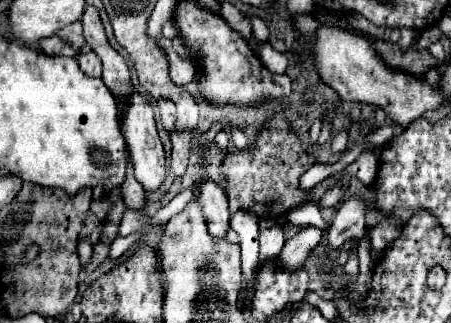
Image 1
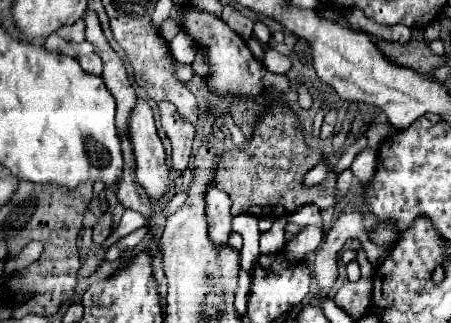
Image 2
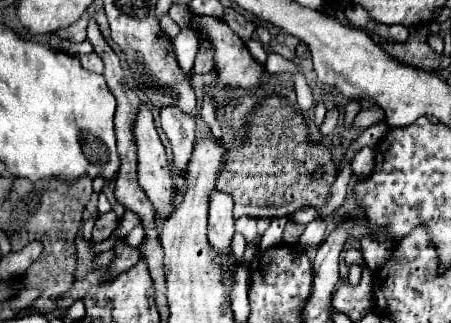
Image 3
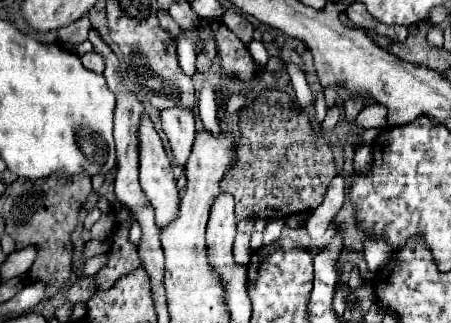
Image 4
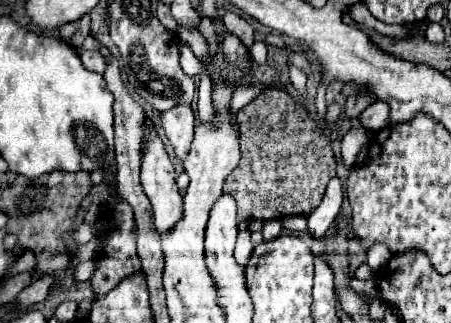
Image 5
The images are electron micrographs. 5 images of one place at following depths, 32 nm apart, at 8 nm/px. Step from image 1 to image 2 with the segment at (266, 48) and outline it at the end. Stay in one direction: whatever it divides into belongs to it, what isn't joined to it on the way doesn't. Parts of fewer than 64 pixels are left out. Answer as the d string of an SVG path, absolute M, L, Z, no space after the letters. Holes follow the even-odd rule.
M268 48L266 56L264 56L264 66L274 74L285 74L292 68L292 62L290 62L288 57Z

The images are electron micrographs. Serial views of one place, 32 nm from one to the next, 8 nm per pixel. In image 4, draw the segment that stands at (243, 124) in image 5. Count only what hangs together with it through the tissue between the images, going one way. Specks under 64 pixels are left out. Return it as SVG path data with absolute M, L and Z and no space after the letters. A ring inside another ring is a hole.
M266 90L250 106L240 112L240 144L238 162L222 180L222 192L228 192L236 200L236 218L286 218L290 214L314 210L328 190L330 180L336 176L334 156L328 140L314 132L306 110L294 104L294 100L280 90Z

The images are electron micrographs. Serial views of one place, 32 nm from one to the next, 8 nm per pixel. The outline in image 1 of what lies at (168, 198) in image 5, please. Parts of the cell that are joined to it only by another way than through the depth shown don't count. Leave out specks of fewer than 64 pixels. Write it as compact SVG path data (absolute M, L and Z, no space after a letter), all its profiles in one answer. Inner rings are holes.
M134 94L130 104L126 106L126 116L122 120L122 134L124 134L124 140L128 144L128 152L130 152L130 160L132 160L132 166L134 166L136 180L148 192L158 192L160 186L166 180L166 156L164 156L164 148L162 148L160 136L156 132L154 108L144 96Z

